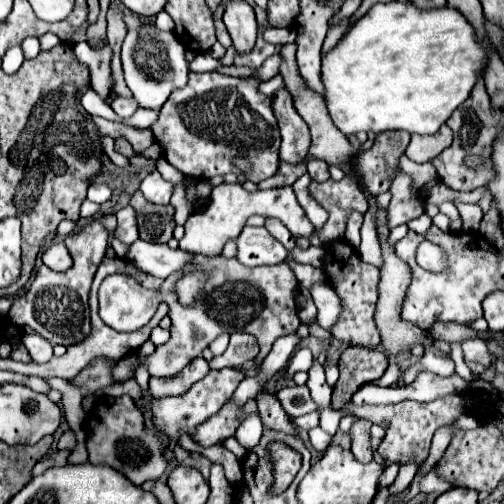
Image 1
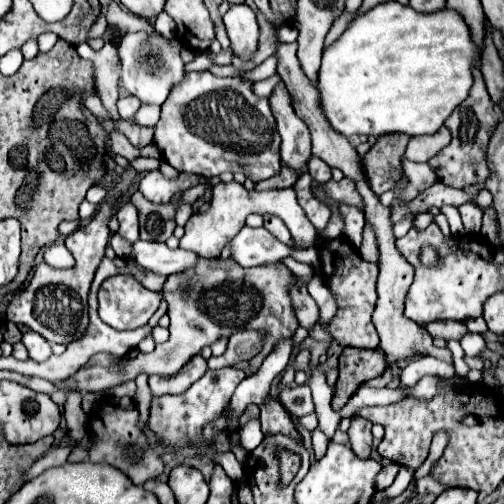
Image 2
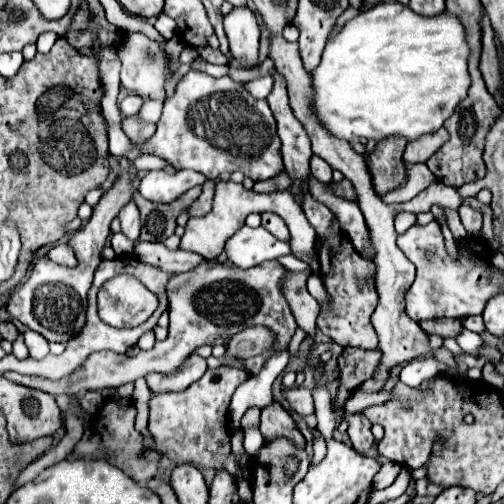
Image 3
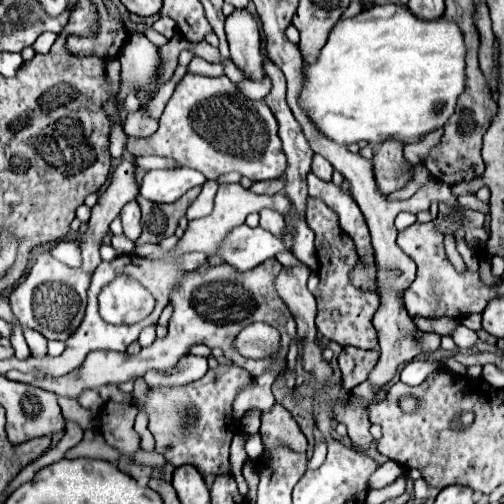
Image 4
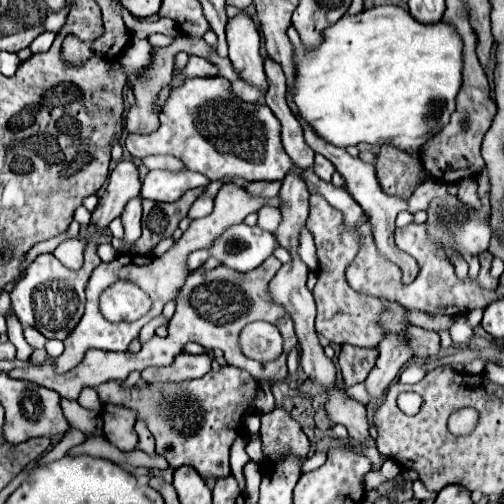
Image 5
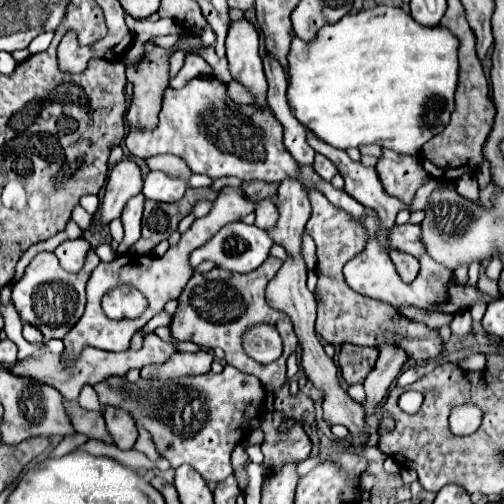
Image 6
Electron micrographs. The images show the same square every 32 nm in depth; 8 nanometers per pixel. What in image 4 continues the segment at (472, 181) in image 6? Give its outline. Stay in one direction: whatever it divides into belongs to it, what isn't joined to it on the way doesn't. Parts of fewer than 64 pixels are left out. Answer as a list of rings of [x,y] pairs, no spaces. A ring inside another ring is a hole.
[[[469,192],[465,195],[458,196],[458,203],[462,207],[484,212],[484,214],[486,214],[486,226],[490,224],[490,216],[488,216],[490,212],[488,212],[488,206],[486,206],[486,203],[480,201],[475,193]]]

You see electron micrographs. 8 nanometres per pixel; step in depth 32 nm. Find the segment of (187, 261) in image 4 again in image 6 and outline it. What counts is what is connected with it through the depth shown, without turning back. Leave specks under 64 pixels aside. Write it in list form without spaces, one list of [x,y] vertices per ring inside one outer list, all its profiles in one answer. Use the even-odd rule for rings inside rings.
[[[232,222],[232,224],[226,224],[226,228],[220,228],[220,232],[216,232],[216,236],[212,236],[212,240],[208,240],[208,244],[196,248],[190,256],[190,264],[192,264],[192,268],[196,268],[200,262],[210,260],[218,268],[246,274],[246,272],[256,270],[268,258],[272,244],[274,242],[268,238],[268,234],[260,228],[256,228],[254,224]]]

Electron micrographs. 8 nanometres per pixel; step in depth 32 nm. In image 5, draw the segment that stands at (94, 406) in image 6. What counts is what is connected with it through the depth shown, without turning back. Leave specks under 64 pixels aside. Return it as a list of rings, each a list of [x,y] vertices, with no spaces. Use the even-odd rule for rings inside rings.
[[[84,388],[84,390],[80,392],[78,402],[80,402],[84,408],[88,408],[88,410],[96,410],[96,412],[100,412],[100,410],[102,410],[100,398],[98,398],[98,394],[96,394],[96,390],[94,390],[94,388]]]

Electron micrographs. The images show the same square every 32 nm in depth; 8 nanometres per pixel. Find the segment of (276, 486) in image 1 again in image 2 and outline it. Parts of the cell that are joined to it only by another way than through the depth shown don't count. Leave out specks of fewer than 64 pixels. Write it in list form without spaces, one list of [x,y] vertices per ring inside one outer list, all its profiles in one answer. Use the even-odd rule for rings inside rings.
[[[282,452],[280,454],[280,482],[288,484],[296,472],[300,468],[300,456],[292,454],[292,452]]]

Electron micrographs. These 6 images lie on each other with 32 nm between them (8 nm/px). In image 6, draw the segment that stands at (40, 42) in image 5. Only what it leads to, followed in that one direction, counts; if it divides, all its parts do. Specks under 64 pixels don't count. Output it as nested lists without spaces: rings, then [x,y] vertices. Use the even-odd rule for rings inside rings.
[[[44,32],[44,34],[36,36],[36,38],[30,42],[30,46],[28,46],[28,52],[30,52],[30,54],[44,52],[44,50],[50,46],[50,42],[52,42],[52,36],[54,36],[54,32]]]

